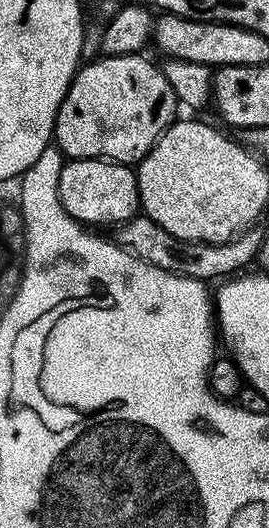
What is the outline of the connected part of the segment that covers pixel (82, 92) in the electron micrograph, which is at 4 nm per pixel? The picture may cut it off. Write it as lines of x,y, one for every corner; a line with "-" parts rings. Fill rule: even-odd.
143,54
104,55
93,63
85,62
76,72
62,105
56,114
55,146
68,159
107,159
125,165
139,164
146,153
160,139
160,134
177,118
176,94
170,89
163,70

